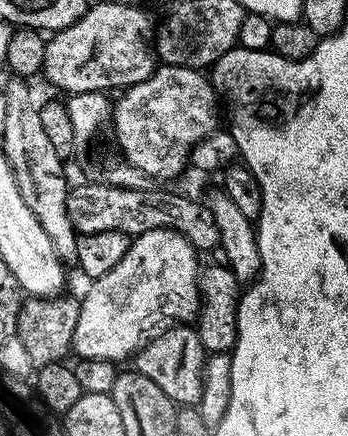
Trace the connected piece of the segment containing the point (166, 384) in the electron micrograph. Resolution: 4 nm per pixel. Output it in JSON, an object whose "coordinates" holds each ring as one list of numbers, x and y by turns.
{"coordinates":[[170,326,159,331,134,353,132,368,144,374,144,378,156,382,156,386,160,386,160,390,164,390,164,394,168,394,176,406,196,406,202,393,202,375,206,369,207,355,193,327]]}

